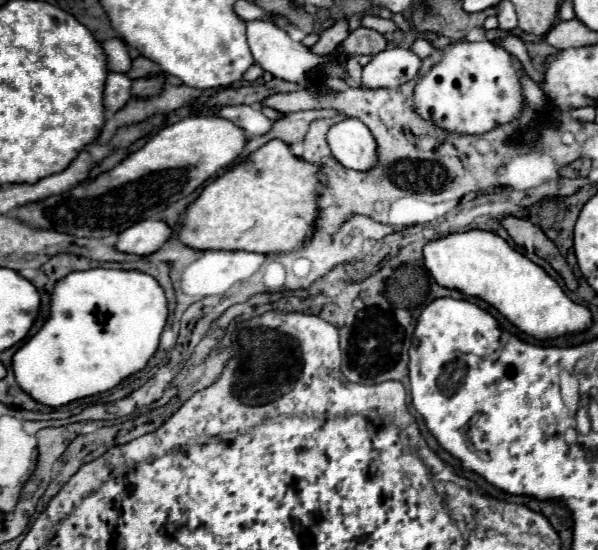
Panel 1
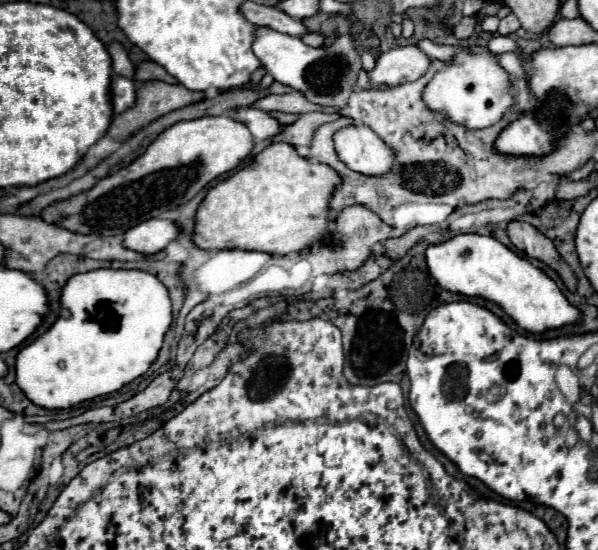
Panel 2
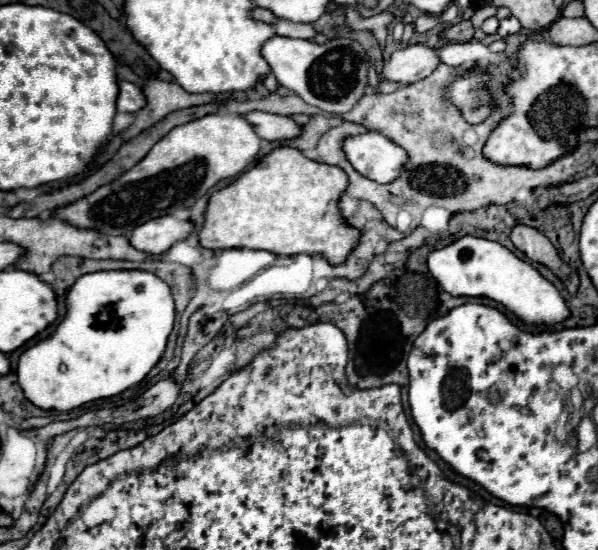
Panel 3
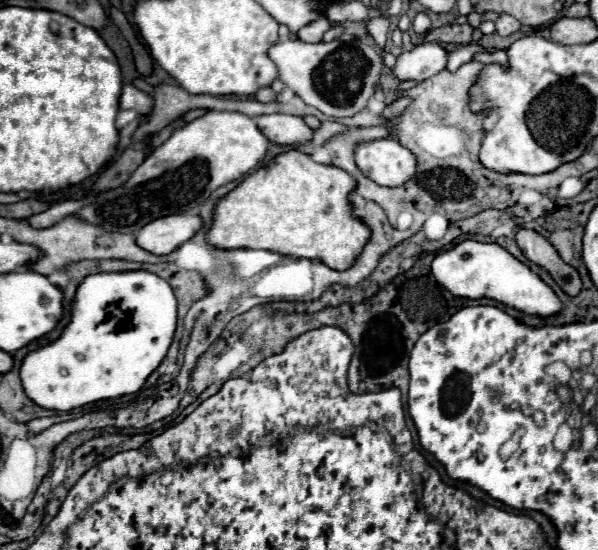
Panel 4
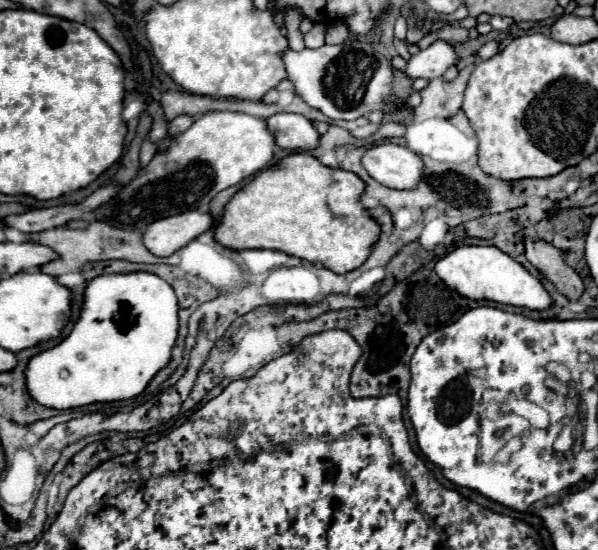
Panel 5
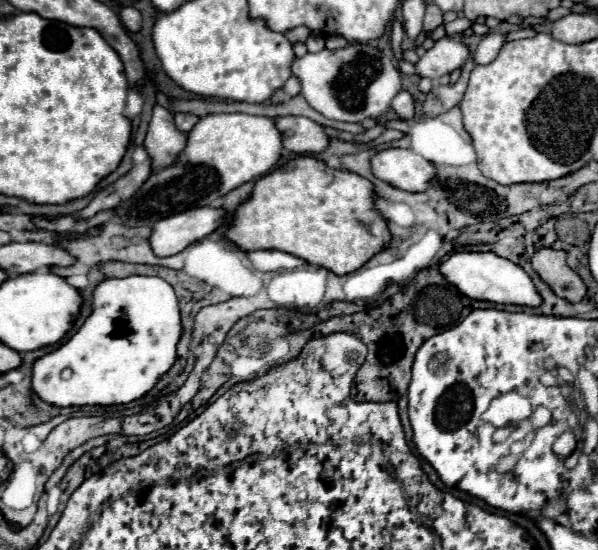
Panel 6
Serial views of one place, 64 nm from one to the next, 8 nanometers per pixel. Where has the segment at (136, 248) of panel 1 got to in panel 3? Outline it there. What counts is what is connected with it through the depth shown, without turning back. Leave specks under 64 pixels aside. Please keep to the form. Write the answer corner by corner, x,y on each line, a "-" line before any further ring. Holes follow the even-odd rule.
162,216
156,220
144,222
132,236
128,238
134,248
140,248
148,254
162,254
166,252
174,242
184,240
192,230
192,222
188,220
176,220
172,216

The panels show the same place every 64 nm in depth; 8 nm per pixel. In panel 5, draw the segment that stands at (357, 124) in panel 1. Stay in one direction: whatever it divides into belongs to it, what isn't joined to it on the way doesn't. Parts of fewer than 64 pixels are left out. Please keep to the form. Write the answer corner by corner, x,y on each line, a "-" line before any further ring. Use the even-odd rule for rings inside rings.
376,144
362,154
362,164
366,172
380,184
388,188
414,188
424,174
422,160
400,144

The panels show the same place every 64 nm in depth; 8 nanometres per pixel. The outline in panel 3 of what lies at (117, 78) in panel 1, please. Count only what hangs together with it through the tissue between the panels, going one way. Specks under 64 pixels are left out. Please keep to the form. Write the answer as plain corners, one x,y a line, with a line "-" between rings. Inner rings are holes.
126,80
118,82
118,100
116,100
118,112
136,112
144,104
146,104
146,100
138,86
134,86
132,82
126,82

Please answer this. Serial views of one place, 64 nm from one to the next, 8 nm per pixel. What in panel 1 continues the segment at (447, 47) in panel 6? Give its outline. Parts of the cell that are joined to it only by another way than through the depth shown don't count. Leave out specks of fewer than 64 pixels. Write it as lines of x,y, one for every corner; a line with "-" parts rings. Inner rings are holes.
388,48
362,66
362,88
396,88
412,80
422,60
408,48

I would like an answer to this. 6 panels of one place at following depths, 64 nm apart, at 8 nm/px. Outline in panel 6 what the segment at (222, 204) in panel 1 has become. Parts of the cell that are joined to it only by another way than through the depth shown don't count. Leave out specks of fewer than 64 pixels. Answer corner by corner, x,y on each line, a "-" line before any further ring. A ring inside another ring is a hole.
300,156
284,166
264,174
256,180
248,200
238,204
232,222
228,224
224,236
236,244
240,250
282,250
294,254
308,264
322,266
338,276
356,272
362,268
376,252
390,244
390,232
386,220
374,208
372,184
348,170
332,170
314,156

